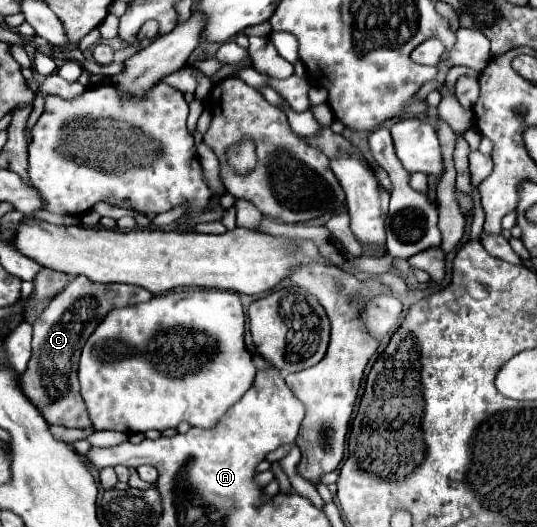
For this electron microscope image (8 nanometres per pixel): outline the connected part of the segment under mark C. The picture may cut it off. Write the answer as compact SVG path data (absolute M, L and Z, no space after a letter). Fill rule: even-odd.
M79 275L69 281L69 285L49 301L49 305L39 313L33 323L33 357L29 359L26 370L19 374L19 387L23 395L41 411L47 423L87 429L89 415L85 411L83 399L79 395L79 381L77 381L77 363L81 349L87 337L95 331L97 323L113 309L113 307L127 307L141 301L149 301L153 295L143 287L121 285L121 283L93 283L85 275ZM85 299L91 299L91 307ZM41 363L41 367L39 367Z

